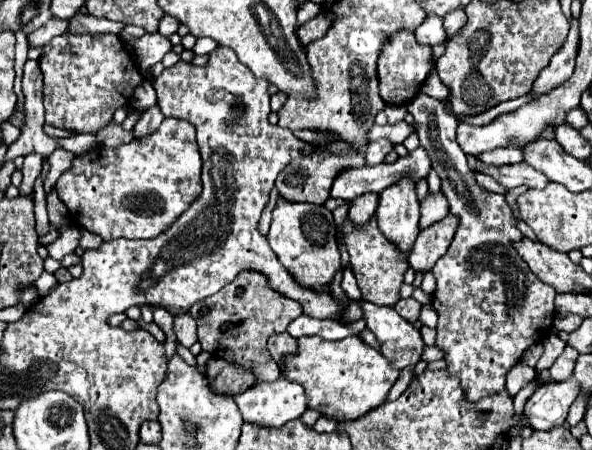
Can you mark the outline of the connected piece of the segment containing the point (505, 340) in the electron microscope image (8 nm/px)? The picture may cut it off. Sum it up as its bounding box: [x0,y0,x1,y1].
[407,93,555,403]

